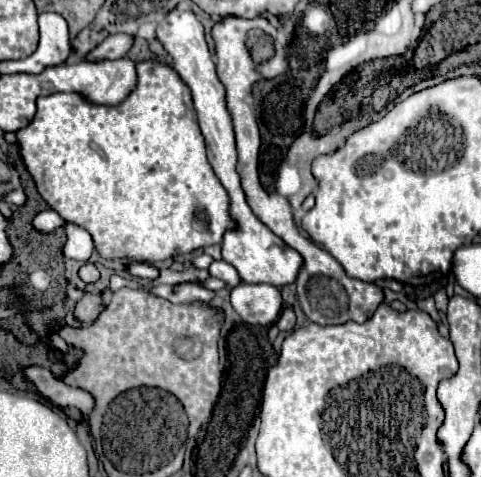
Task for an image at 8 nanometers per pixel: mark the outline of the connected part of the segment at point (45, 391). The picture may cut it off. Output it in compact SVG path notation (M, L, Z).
M29 366L29 368L25 368L25 376L37 386L37 390L45 398L49 398L57 406L79 408L83 412L83 416L87 416L89 410L93 408L93 396L89 392L67 386L63 380L57 380L47 368Z

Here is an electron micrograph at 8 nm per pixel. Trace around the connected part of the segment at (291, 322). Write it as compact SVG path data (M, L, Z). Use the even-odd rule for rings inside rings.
M285 308L277 320L277 326L281 332L291 332L295 328L295 312L291 308Z

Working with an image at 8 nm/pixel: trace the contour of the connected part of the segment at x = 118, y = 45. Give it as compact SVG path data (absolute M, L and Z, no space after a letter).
M113 34L105 38L93 52L89 52L87 58L123 58L135 42L135 36L131 34Z

